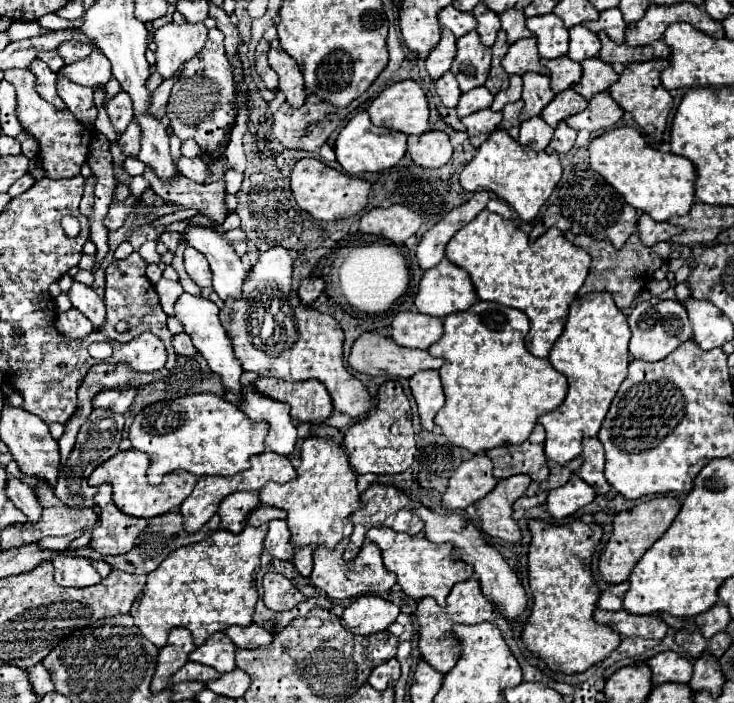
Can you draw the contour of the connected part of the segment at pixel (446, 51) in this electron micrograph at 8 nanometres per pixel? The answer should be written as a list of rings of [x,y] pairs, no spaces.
[[[441,30],[441,40],[439,44],[429,52],[425,60],[425,68],[433,80],[441,78],[449,68],[451,68],[451,58],[455,54],[455,36],[449,30]]]

